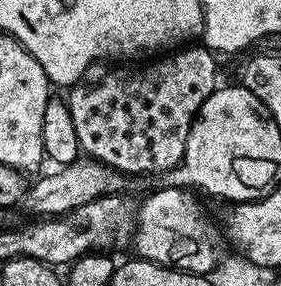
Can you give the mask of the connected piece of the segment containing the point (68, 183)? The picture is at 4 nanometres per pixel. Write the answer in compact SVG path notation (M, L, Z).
M79 156L72 163L59 167L58 172L50 175L46 174L32 182L22 198L21 209L26 209L39 217L61 217L68 211L82 207L84 204L91 203L92 200L106 197L110 194L119 194L125 191L126 182L132 192L143 192L149 194L153 190L162 190L162 177L159 174L127 175L119 173L118 170L96 161L94 158Z

